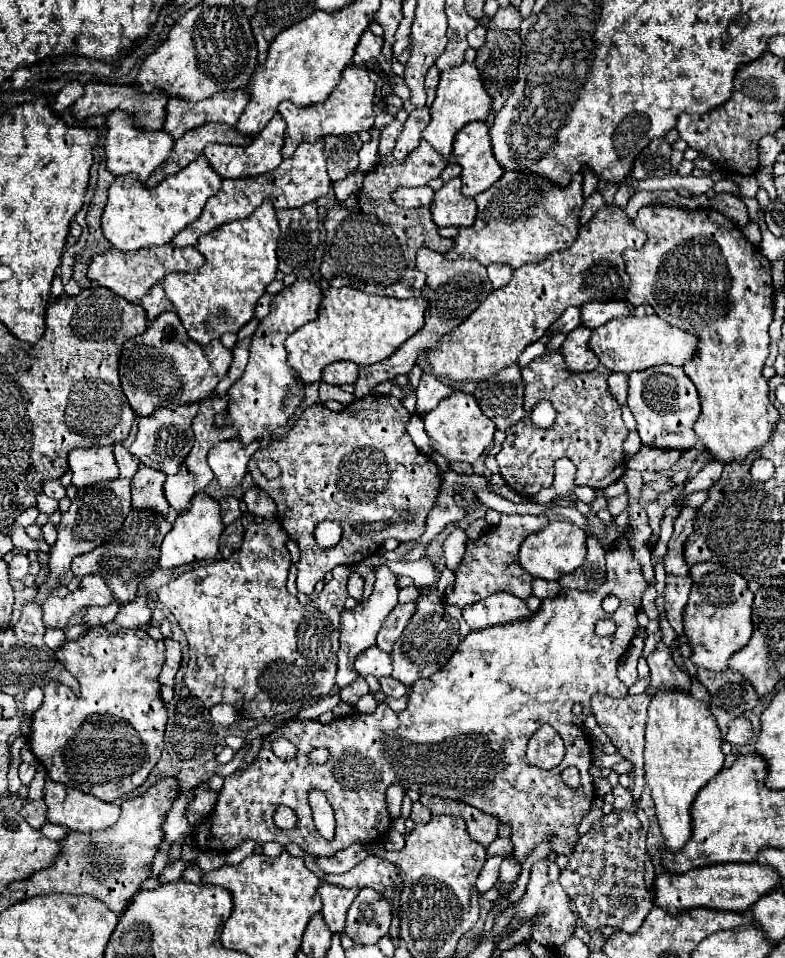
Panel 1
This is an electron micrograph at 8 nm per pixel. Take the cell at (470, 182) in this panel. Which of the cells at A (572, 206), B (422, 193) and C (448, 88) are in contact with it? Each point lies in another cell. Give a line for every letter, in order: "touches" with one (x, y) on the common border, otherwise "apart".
A: touches (490, 186)
B: apart
C: touches (459, 131)

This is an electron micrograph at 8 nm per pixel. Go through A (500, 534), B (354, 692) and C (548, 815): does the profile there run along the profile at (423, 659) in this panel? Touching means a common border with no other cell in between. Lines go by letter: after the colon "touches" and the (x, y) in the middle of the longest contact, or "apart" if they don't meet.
A: touches (448, 602)
B: apart
C: touches (441, 667)

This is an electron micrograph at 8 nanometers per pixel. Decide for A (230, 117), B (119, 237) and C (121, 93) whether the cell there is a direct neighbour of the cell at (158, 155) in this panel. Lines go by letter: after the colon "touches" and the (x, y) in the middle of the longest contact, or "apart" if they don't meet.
A: touches (168, 133)
B: touches (132, 174)
C: touches (134, 118)

